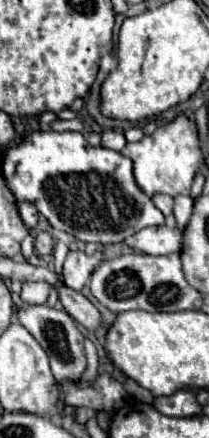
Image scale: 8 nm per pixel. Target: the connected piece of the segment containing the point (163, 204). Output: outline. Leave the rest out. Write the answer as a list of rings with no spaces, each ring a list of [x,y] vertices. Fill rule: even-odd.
[[[157,194],[152,197],[152,202],[164,214],[164,216],[172,214],[174,199],[171,196]]]

